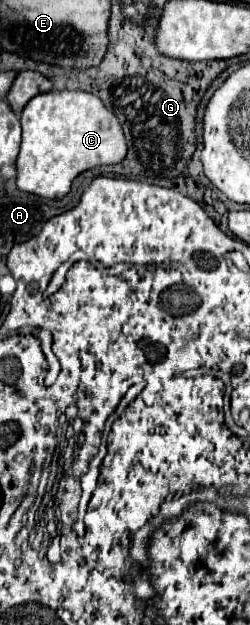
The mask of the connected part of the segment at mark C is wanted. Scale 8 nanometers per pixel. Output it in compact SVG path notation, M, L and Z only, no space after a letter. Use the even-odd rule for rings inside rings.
M50 90L34 96L22 110L22 146L16 158L16 186L42 198L62 198L70 192L72 180L88 168L118 164L126 156L126 140L116 116L102 100L84 90Z

